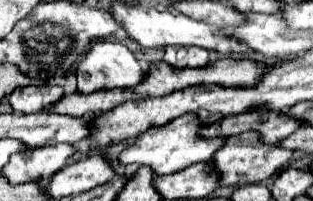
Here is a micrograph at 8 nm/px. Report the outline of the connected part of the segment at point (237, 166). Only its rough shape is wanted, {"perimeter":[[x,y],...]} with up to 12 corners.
{"perimeter":[[255,133],[229,137],[211,163],[219,185],[269,179],[295,151]]}

